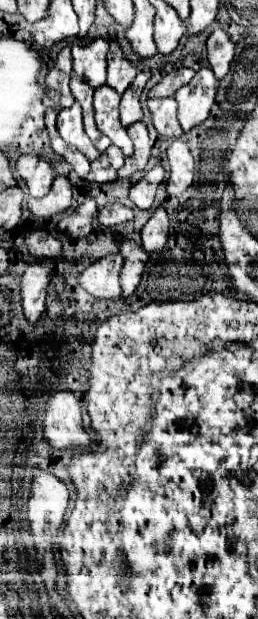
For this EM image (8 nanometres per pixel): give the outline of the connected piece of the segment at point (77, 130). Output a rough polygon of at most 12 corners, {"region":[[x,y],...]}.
{"region":[[76,102],[60,110],[60,136],[90,162],[100,158],[84,134],[82,110]]}

